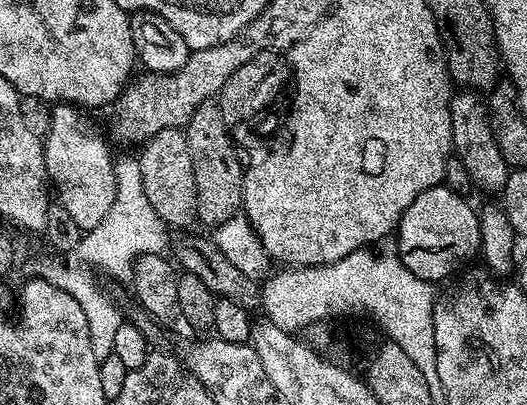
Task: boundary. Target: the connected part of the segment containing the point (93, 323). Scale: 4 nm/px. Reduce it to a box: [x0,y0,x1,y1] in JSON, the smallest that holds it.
[17,154,169,362]

